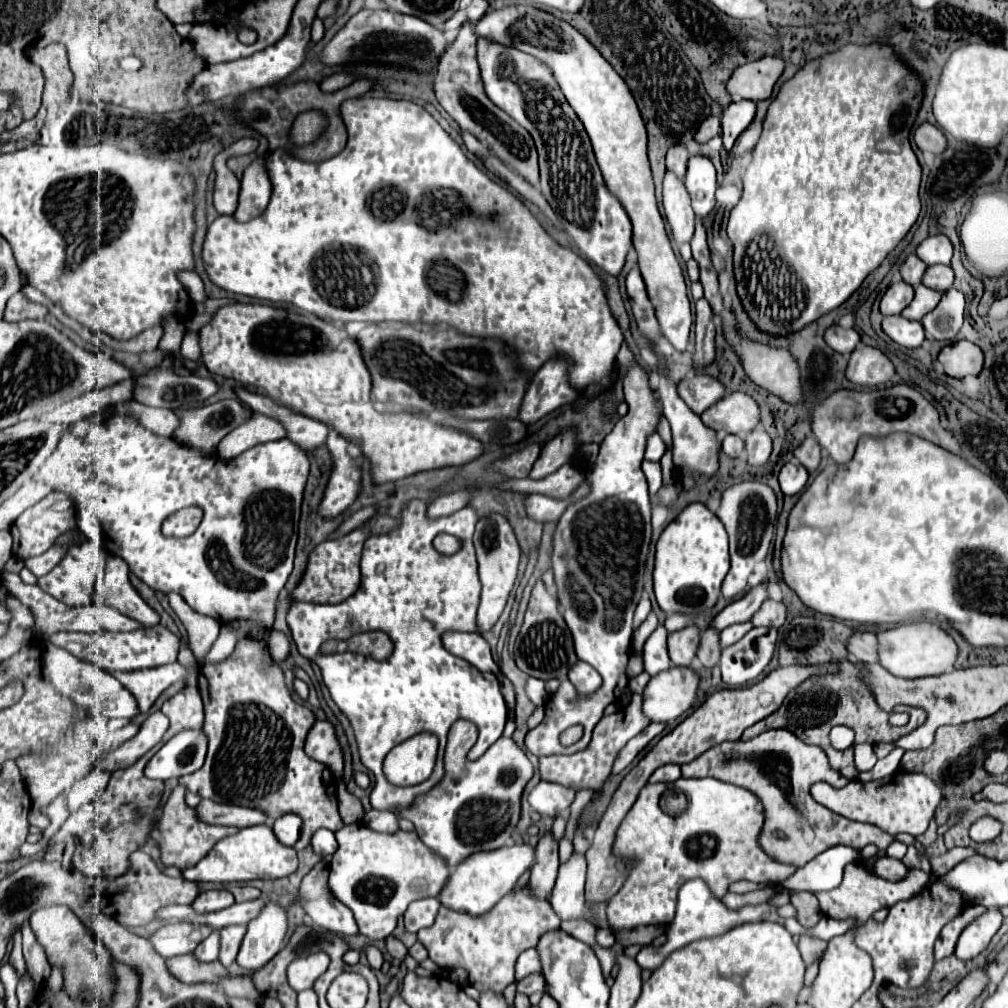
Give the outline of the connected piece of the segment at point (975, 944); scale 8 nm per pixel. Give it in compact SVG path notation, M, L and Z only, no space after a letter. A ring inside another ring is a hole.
M991 908L983 918L977 918L967 930L963 930L961 938L957 941L955 954L961 960L973 960L977 958L991 942L991 938L997 934L997 930L1003 924L1003 916L999 910Z

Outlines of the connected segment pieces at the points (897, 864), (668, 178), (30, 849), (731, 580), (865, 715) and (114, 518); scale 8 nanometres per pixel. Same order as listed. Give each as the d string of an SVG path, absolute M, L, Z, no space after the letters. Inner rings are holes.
M881 858L879 864L875 864L875 874L885 878L885 880L891 880L891 882L899 882L903 878L907 878L909 874L909 868L901 862L901 860L895 860L895 858Z
M667 172L663 180L663 208L675 242L677 244L691 242L695 228L695 214L687 198L685 184L679 182L671 172Z
M41 838L37 844L25 842L25 844L21 846L21 856L23 856L23 858L35 858L45 846L47 846L47 840L45 840L45 838Z
M741 482L723 492L717 516L729 534L729 554L731 554L731 570L723 580L721 592L727 600L733 600L747 590L747 578L751 576L755 564L767 556L771 538L775 534L777 500L769 486L759 482Z
M831 660L833 664L837 664L839 672L835 674L825 674L825 676L811 676L807 678L803 684L799 684L795 690L791 690L787 694L787 698L783 700L781 708L775 710L771 716L767 716L765 720L753 724L751 728L747 728L743 732L743 740L751 740L757 734L769 730L769 728L787 728L791 730L795 736L803 738L803 742L807 744L817 744L825 750L829 764L841 772L847 778L857 778L857 768L853 764L853 748L849 750L835 750L829 744L829 730L837 724L845 724L855 732L855 744L879 744L879 742L897 742L901 736L913 732L915 728L923 726L923 722L927 720L925 710L921 708L913 708L913 706L895 706L897 712L907 712L909 714L909 722L901 728L895 728L887 722L885 710L879 708L879 704L875 702L873 690L871 686L863 680L865 676L865 668L863 666L855 666L855 662L851 660Z
M113 414L93 418L91 424L85 424L85 420L69 424L53 454L45 460L39 474L35 474L35 480L45 482L51 492L65 492L77 516L97 516L103 530L103 546L123 558L131 572L153 590L177 592L195 612L211 616L221 624L249 620L259 628L271 630L277 596L293 570L307 474L309 460L289 438L253 446L227 460L213 452L183 446L173 438L157 436L131 416ZM189 506L203 510L199 532L187 538L165 538L161 534L163 520Z

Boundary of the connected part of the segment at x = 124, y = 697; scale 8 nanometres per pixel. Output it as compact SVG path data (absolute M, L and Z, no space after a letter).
M121 694L119 698L115 698L115 702L101 702L101 708L105 706L103 712L111 714L111 718L133 718L139 714L139 708L137 708L137 702L133 698L133 694Z

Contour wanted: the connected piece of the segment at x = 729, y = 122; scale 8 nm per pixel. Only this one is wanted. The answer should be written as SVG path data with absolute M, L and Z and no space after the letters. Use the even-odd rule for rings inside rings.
M741 100L741 102L729 104L721 120L721 134L723 134L725 150L731 150L737 136L753 122L753 118L755 118L755 102Z

